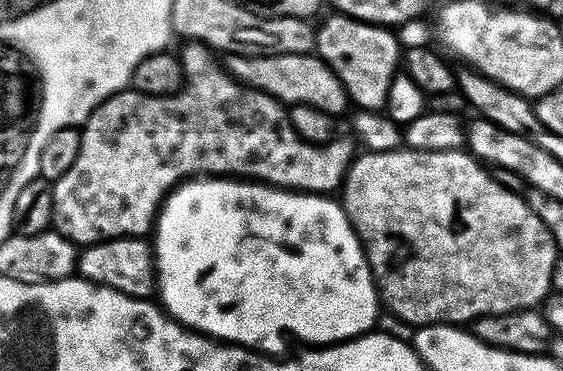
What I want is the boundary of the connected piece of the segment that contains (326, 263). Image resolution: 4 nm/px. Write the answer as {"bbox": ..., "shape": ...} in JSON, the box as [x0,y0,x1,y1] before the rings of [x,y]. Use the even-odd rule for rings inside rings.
{"bbox":[152,177,380,355],"shape":[[[200,177],[183,181],[177,189],[170,190],[156,214],[152,248],[156,266],[156,293],[157,296],[162,296],[161,308],[187,329],[193,329],[219,342],[249,347],[266,355],[278,355],[283,352],[282,333],[291,333],[292,336],[306,341],[302,343],[309,343],[314,347],[325,347],[348,341],[351,337],[361,337],[375,328],[374,320],[378,317],[378,309],[380,310],[380,294],[370,272],[370,264],[366,262],[366,251],[362,242],[350,226],[346,210],[333,196],[300,193],[256,181],[228,177]]]}

